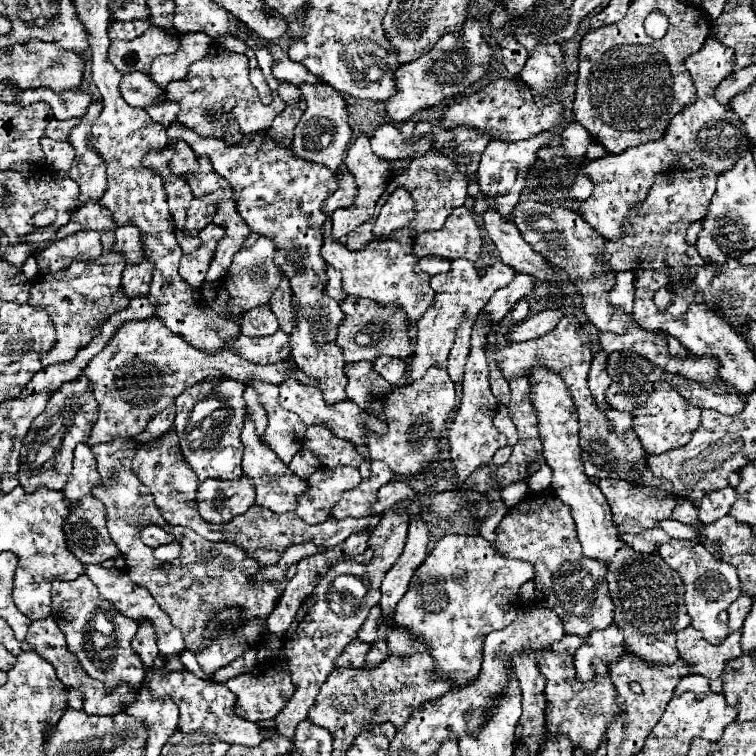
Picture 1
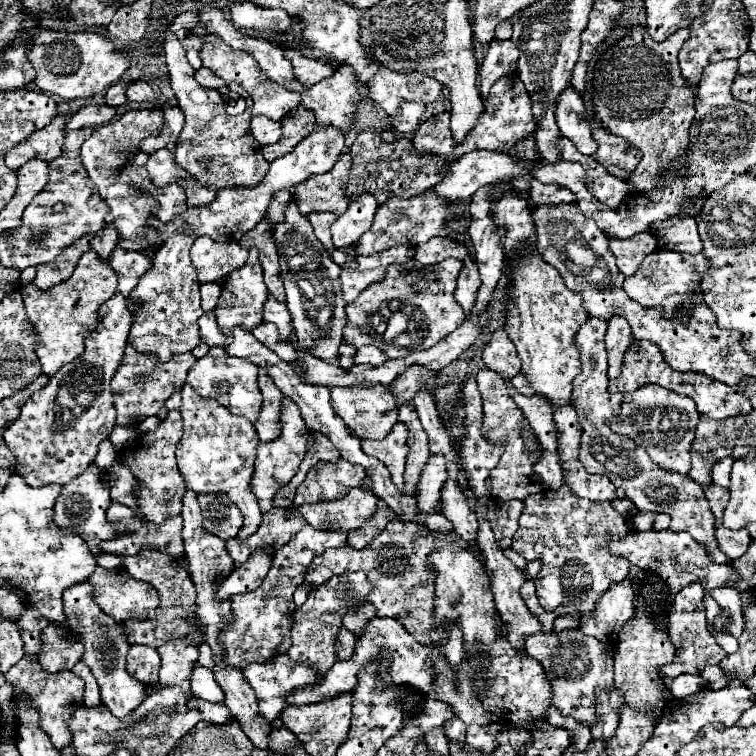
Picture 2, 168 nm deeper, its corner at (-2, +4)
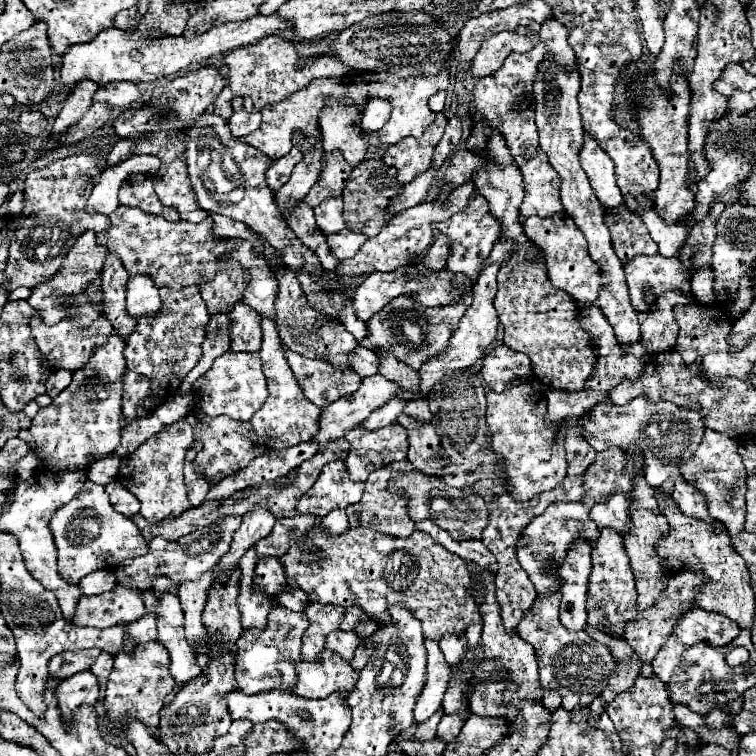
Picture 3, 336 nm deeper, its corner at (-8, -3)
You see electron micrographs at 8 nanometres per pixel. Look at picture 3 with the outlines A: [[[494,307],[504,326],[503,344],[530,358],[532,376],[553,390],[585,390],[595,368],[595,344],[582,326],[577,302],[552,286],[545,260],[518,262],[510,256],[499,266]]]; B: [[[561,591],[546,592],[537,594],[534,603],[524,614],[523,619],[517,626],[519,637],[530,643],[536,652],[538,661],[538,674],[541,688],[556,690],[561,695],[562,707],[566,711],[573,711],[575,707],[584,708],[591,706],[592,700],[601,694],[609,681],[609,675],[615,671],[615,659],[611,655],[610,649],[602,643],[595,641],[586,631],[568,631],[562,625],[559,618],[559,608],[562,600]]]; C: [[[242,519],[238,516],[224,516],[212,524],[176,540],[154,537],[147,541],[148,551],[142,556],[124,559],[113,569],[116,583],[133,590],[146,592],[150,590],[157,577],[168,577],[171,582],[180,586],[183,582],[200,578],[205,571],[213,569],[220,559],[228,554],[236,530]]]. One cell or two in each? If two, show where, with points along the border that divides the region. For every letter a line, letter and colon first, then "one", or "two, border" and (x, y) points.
A: one
B: one
C: one

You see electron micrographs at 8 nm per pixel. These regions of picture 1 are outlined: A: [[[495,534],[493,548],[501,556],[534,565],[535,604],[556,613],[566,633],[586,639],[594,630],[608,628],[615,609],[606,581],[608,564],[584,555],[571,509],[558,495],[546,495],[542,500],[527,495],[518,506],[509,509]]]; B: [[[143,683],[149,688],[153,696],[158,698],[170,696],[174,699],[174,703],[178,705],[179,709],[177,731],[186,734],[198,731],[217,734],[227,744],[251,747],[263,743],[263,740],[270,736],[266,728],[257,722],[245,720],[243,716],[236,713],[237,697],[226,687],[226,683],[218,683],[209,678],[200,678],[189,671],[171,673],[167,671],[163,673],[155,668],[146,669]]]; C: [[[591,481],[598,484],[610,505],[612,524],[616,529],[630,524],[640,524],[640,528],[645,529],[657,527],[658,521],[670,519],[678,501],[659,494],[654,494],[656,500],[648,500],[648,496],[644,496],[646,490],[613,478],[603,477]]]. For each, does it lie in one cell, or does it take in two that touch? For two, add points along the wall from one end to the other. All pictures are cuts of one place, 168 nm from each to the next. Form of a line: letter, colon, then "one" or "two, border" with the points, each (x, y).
A: one
B: one
C: one

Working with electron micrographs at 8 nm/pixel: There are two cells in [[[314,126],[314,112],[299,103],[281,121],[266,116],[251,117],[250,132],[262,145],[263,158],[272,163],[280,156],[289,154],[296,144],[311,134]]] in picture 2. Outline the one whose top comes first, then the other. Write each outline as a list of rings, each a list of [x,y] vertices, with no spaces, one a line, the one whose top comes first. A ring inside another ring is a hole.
[[[299,103],[293,111],[281,118],[281,137],[278,142],[262,146],[263,158],[272,163],[274,160],[289,154],[296,144],[306,139],[315,126],[314,112]]]
[[[266,116],[251,117],[250,132],[260,145],[273,144],[280,140],[281,121],[271,120]]]

